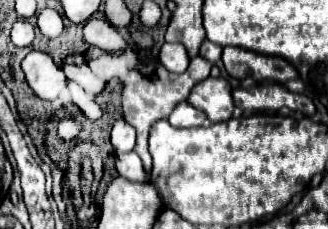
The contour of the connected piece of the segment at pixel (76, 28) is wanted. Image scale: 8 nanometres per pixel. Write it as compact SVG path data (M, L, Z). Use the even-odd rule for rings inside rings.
M67 21L67 27L63 31L61 37L57 39L47 39L47 37L41 37L41 41L35 41L33 43L33 49L37 51L43 51L43 53L57 53L57 63L59 67L61 65L67 65L67 63L83 63L87 61L87 55L91 51L91 45L87 45L81 37L81 25L73 25ZM47 45L47 47L43 47Z

